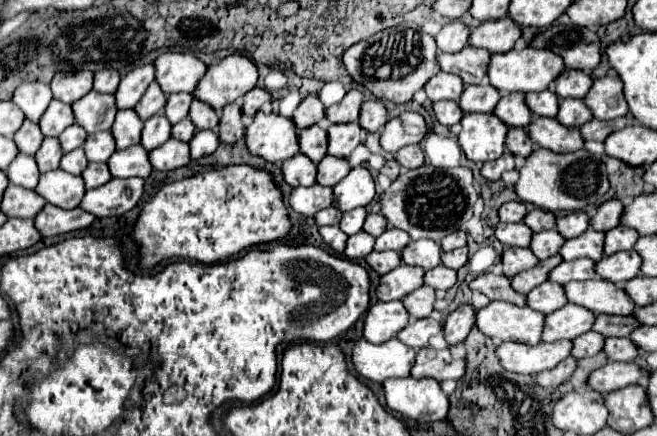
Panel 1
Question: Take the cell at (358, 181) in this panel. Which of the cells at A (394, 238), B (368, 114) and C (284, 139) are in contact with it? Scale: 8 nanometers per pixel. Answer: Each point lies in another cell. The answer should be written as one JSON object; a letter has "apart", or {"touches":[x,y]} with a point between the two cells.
{"A":"apart","B":"apart","C":"apart"}

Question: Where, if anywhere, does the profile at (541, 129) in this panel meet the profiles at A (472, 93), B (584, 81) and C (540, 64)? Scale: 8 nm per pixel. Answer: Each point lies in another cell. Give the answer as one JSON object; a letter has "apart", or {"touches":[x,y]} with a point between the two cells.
{"A":"apart","B":"apart","C":"apart"}

